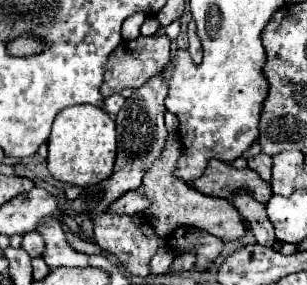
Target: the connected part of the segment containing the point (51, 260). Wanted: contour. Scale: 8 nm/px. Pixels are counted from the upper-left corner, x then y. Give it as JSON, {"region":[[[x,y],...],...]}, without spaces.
{"region":[[[46,219],[42,221],[42,225],[38,225],[36,229],[46,243],[46,249],[42,253],[44,261],[48,267],[88,267],[88,255],[72,249],[72,245],[68,243],[64,229],[62,229],[62,221],[60,219]]]}

